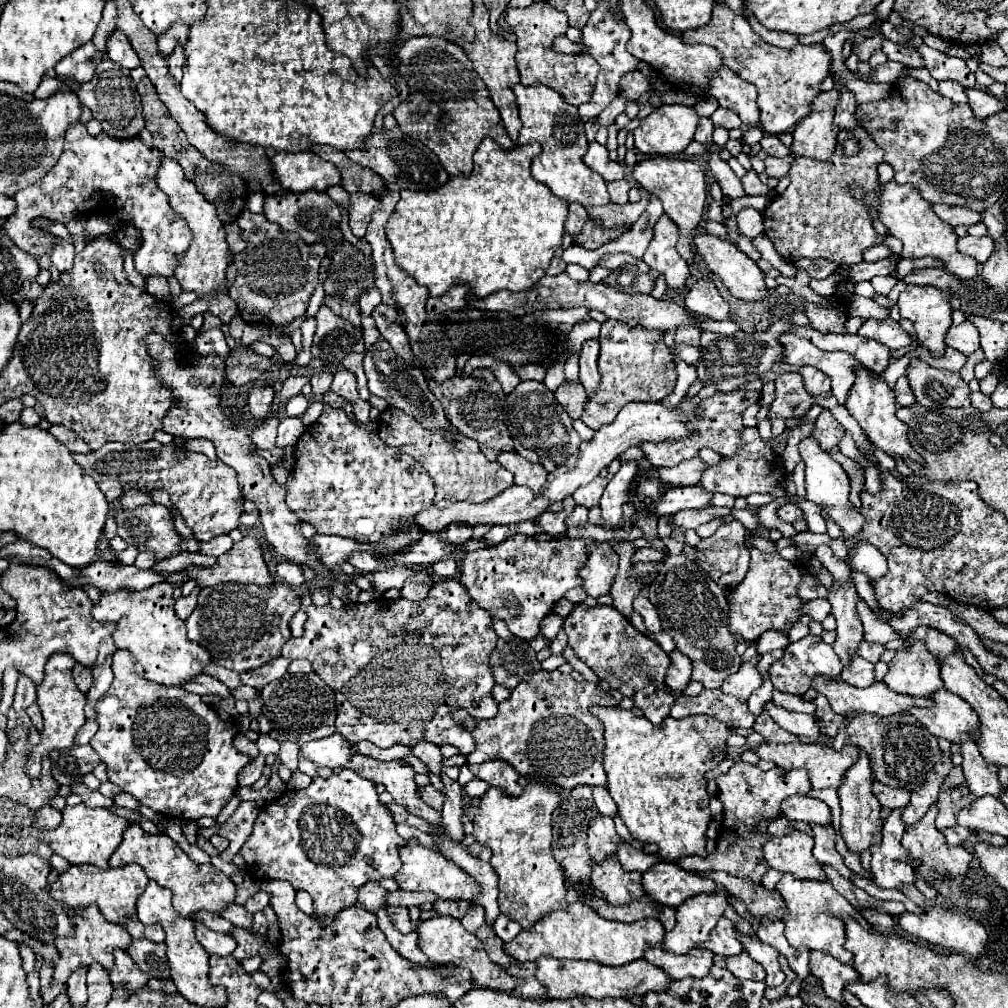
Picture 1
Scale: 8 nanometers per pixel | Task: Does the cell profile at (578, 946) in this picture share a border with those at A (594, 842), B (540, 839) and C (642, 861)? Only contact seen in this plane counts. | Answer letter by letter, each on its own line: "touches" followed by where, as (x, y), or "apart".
A: apart
B: touches (546, 914)
C: apart

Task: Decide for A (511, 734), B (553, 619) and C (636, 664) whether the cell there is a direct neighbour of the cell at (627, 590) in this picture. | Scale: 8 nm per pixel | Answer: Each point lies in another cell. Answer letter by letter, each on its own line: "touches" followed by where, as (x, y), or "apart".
A: apart
B: apart
C: touches (620, 612)

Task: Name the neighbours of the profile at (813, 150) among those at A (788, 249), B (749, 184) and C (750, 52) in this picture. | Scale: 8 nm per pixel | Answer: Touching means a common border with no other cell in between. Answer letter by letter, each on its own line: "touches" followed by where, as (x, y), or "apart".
A: touches (829, 157)
B: apart
C: touches (808, 114)

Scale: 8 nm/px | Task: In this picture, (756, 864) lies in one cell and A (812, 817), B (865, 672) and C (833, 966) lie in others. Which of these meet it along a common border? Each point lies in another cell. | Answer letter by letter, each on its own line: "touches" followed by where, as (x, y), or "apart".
A: touches (789, 797)
B: apart
C: apart

